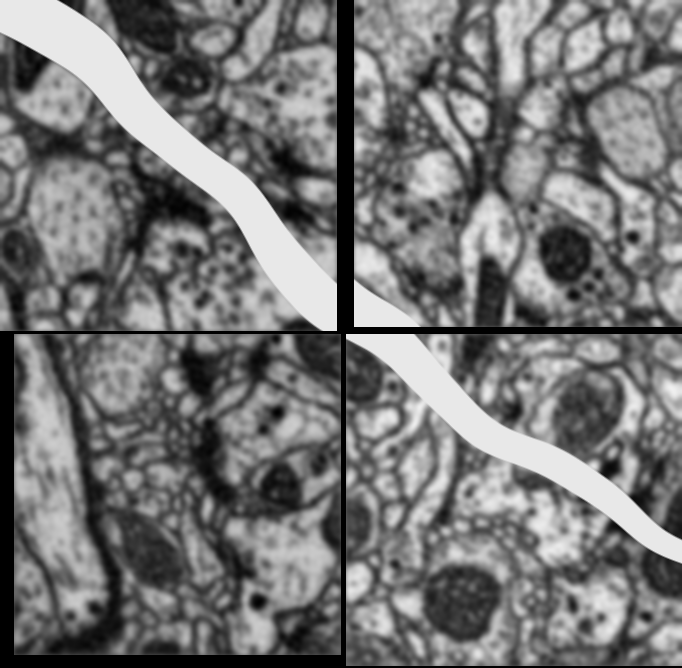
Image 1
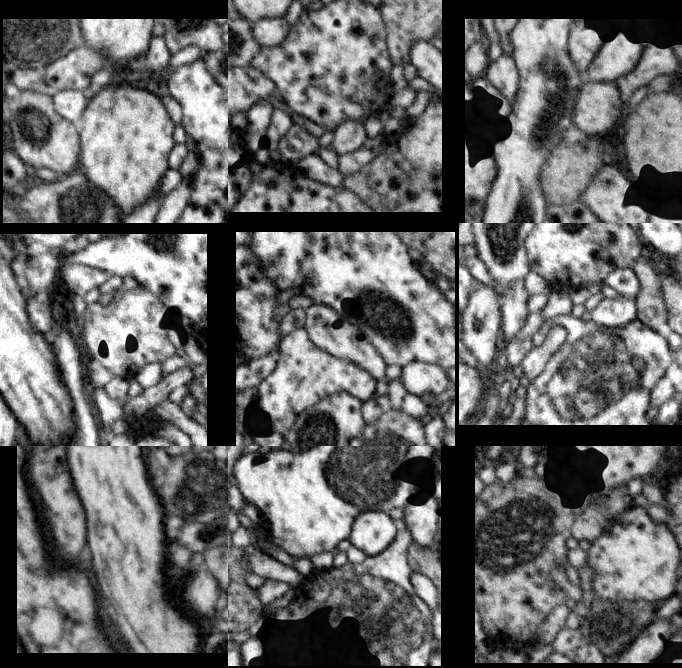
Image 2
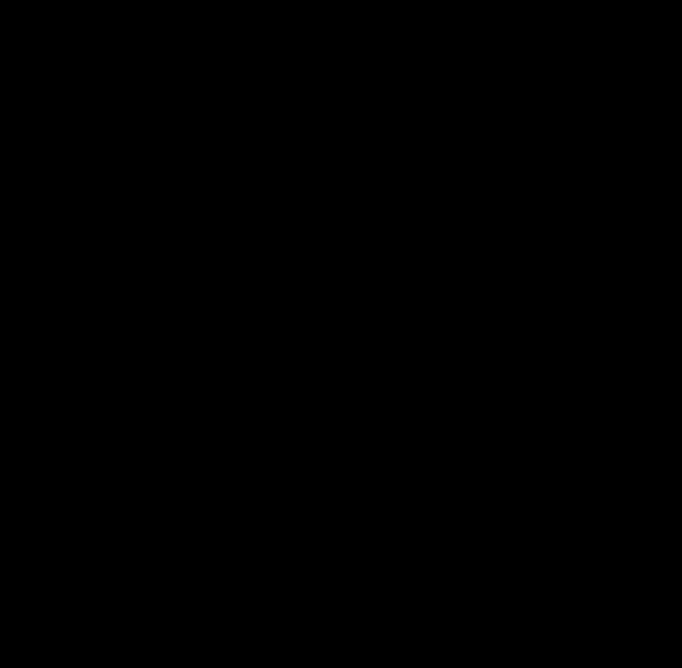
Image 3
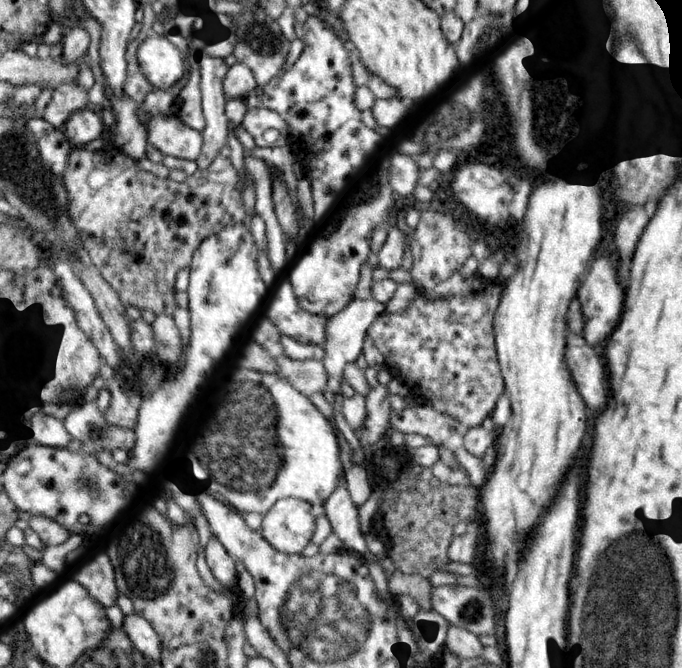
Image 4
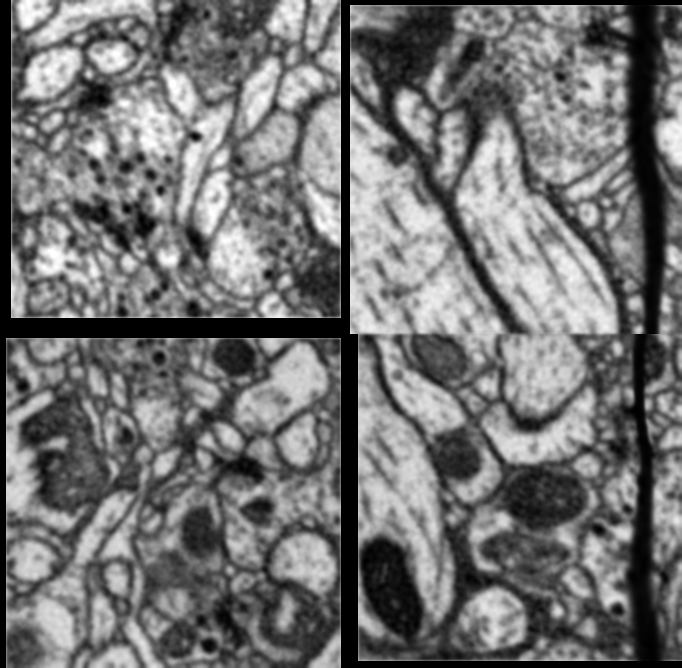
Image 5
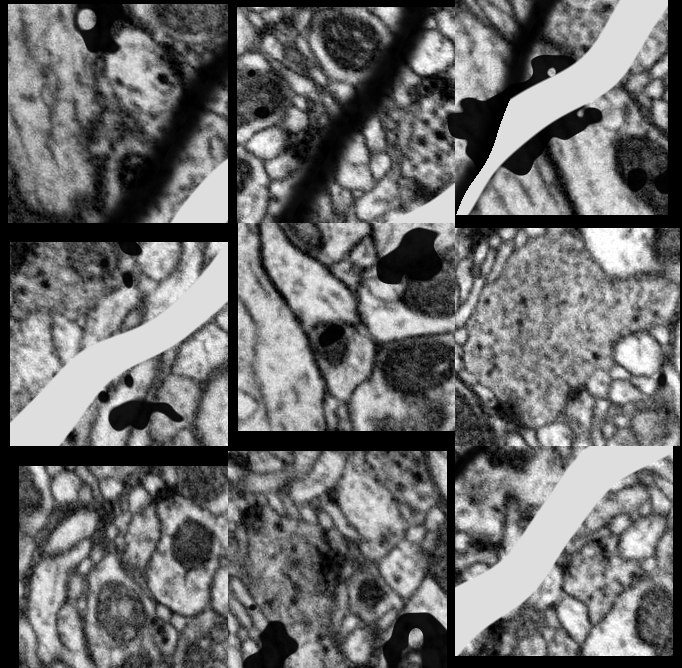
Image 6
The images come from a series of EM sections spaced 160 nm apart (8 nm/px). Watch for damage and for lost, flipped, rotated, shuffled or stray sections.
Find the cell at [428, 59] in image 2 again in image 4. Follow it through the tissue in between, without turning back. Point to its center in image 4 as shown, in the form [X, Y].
[111, 7]

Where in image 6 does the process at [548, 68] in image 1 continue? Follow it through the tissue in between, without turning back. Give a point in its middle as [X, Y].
[159, 256]

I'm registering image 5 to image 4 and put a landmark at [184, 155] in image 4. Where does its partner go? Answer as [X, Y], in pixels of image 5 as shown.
[29, 113]

